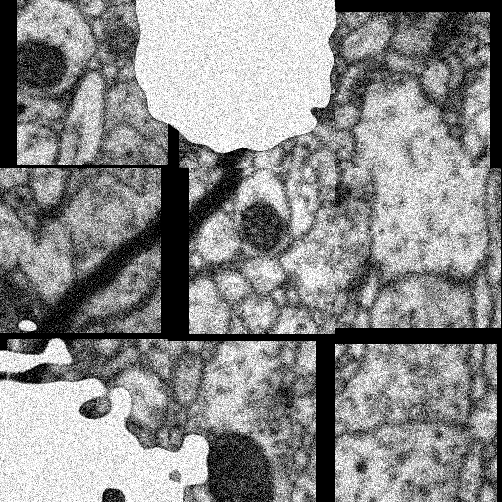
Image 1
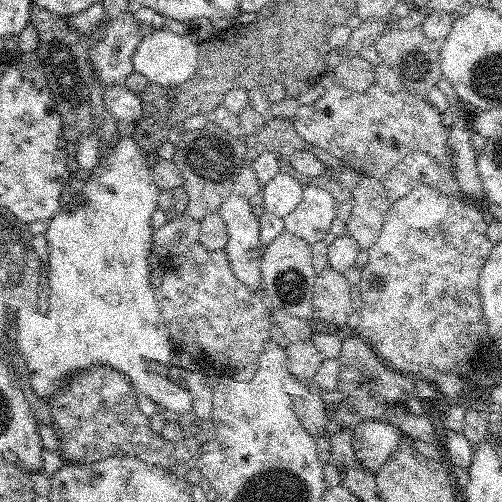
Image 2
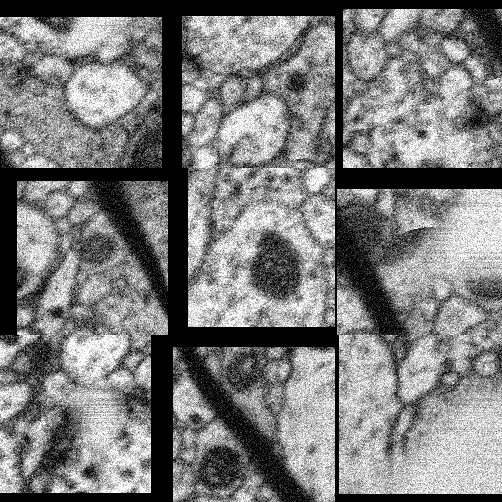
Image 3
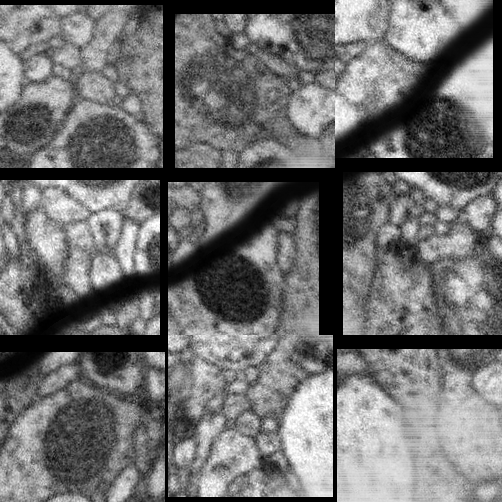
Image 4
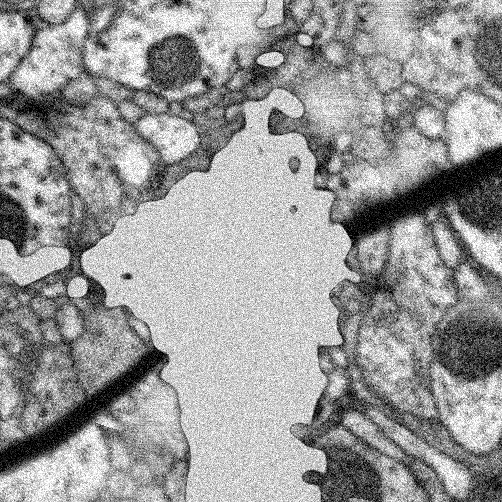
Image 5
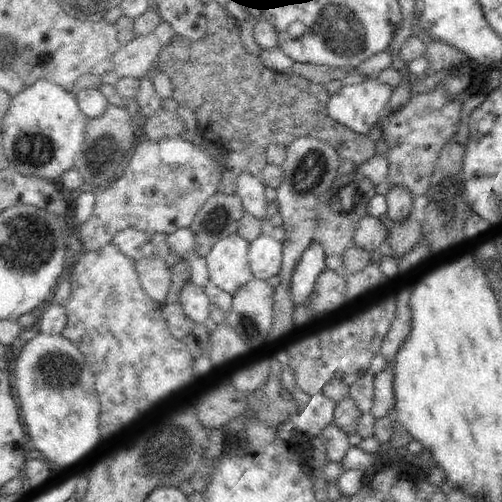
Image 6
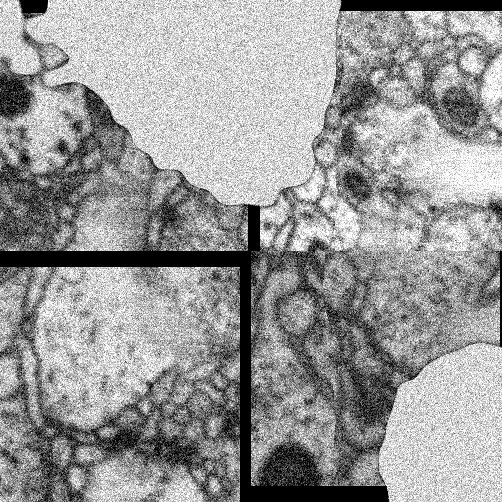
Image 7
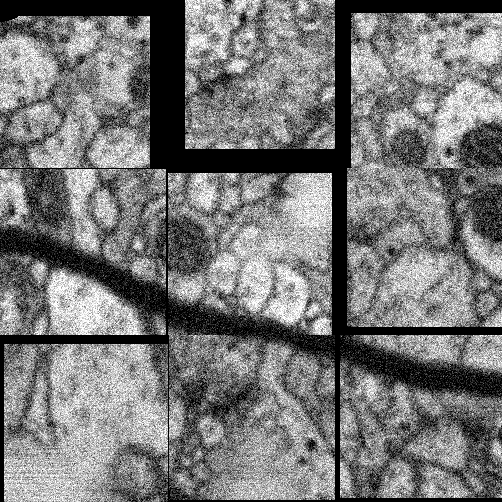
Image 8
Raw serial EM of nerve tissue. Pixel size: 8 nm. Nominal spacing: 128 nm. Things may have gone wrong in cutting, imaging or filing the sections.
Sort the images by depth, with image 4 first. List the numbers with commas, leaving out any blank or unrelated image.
4, 5, 6, 7, 8, 2, 1, 3

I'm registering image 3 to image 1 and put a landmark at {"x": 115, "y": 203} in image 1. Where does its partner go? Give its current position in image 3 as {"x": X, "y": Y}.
{"x": 265, "y": 222}

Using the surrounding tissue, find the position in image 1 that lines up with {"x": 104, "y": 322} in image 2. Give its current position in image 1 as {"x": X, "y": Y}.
{"x": 434, "y": 246}

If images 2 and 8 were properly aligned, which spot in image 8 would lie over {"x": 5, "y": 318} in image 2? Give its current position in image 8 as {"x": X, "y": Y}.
{"x": 34, "y": 377}

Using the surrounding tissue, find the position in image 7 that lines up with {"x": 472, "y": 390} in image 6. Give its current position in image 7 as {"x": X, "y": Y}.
{"x": 72, "y": 382}

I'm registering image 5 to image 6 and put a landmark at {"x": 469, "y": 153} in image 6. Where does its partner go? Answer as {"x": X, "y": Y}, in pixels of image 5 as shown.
{"x": 60, "y": 199}

